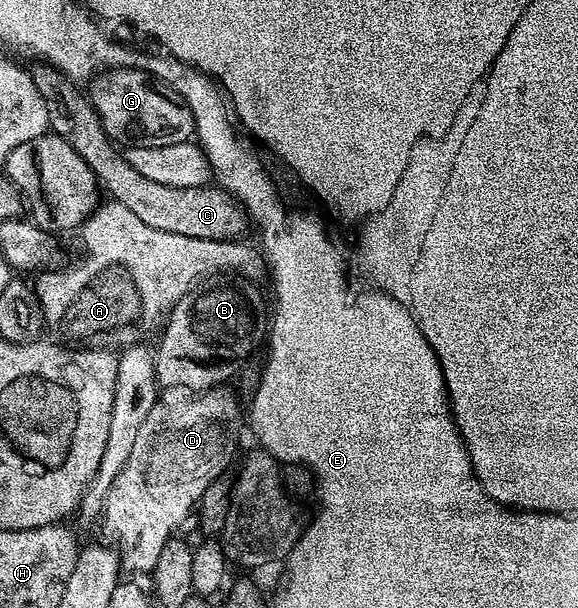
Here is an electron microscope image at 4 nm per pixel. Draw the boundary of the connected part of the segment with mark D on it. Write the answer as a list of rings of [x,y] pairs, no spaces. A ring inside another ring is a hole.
[[[215,388],[191,395],[187,404],[178,396],[181,395],[163,395],[152,406],[148,418],[144,418],[144,426],[140,426],[136,433],[136,442],[128,454],[128,462],[124,462],[124,470],[116,474],[116,482],[112,482],[102,507],[106,532],[111,536],[109,539],[125,571],[127,568],[130,572],[153,573],[160,550],[164,550],[164,546],[177,533],[177,526],[184,516],[195,511],[204,490],[208,490],[210,483],[229,469],[226,467],[234,456],[238,423],[244,420],[244,415],[235,408],[234,399]]]

